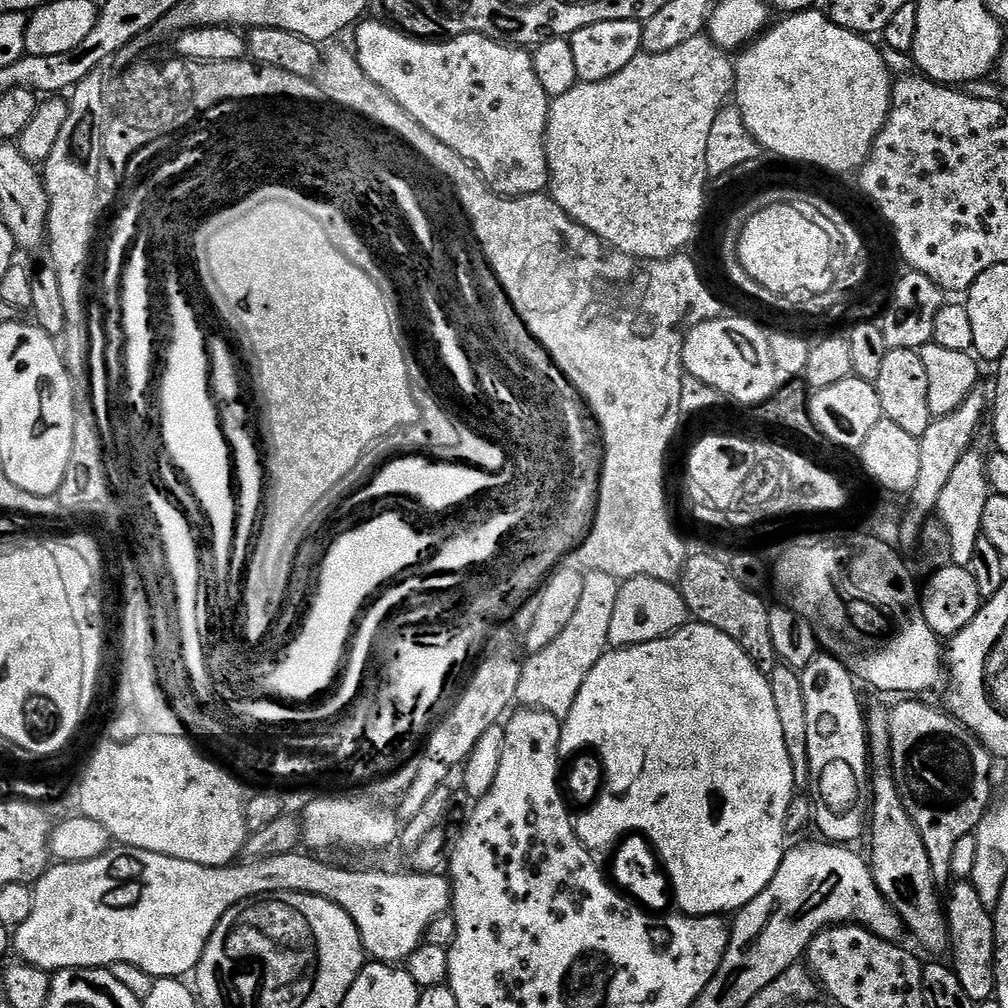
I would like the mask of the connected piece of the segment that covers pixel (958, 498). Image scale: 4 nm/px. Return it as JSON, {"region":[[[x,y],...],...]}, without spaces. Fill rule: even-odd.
{"region":[[[973,446],[958,458],[958,466],[950,474],[946,486],[942,486],[942,495],[938,497],[935,515],[943,524],[950,538],[951,567],[971,569],[974,558],[974,546],[978,546],[978,538],[982,534],[982,514],[986,511],[986,502],[990,495],[988,486],[988,456]]]}

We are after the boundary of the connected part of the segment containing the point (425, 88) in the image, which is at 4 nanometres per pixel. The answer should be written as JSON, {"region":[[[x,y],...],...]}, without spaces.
{"region":[[[364,18],[355,25],[357,62],[366,70],[366,78],[374,82],[418,126],[422,126],[438,142],[450,146],[480,173],[484,183],[500,196],[529,196],[544,192],[549,187],[548,159],[544,139],[548,129],[550,98],[534,74],[532,52],[523,48],[511,48],[485,36],[466,34],[429,42],[405,34],[391,23]]]}

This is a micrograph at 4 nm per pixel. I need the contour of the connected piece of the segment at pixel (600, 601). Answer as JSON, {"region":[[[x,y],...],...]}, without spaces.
{"region":[[[584,572],[583,575],[582,595],[566,628],[554,642],[521,663],[516,700],[525,708],[542,710],[561,718],[567,716],[570,706],[574,706],[574,698],[578,698],[578,690],[582,690],[582,682],[586,682],[586,674],[590,674],[609,651],[610,617],[614,614],[621,581],[601,572]]]}

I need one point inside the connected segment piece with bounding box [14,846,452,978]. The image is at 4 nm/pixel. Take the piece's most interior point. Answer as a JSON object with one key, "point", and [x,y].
{"point":[132,906]}

